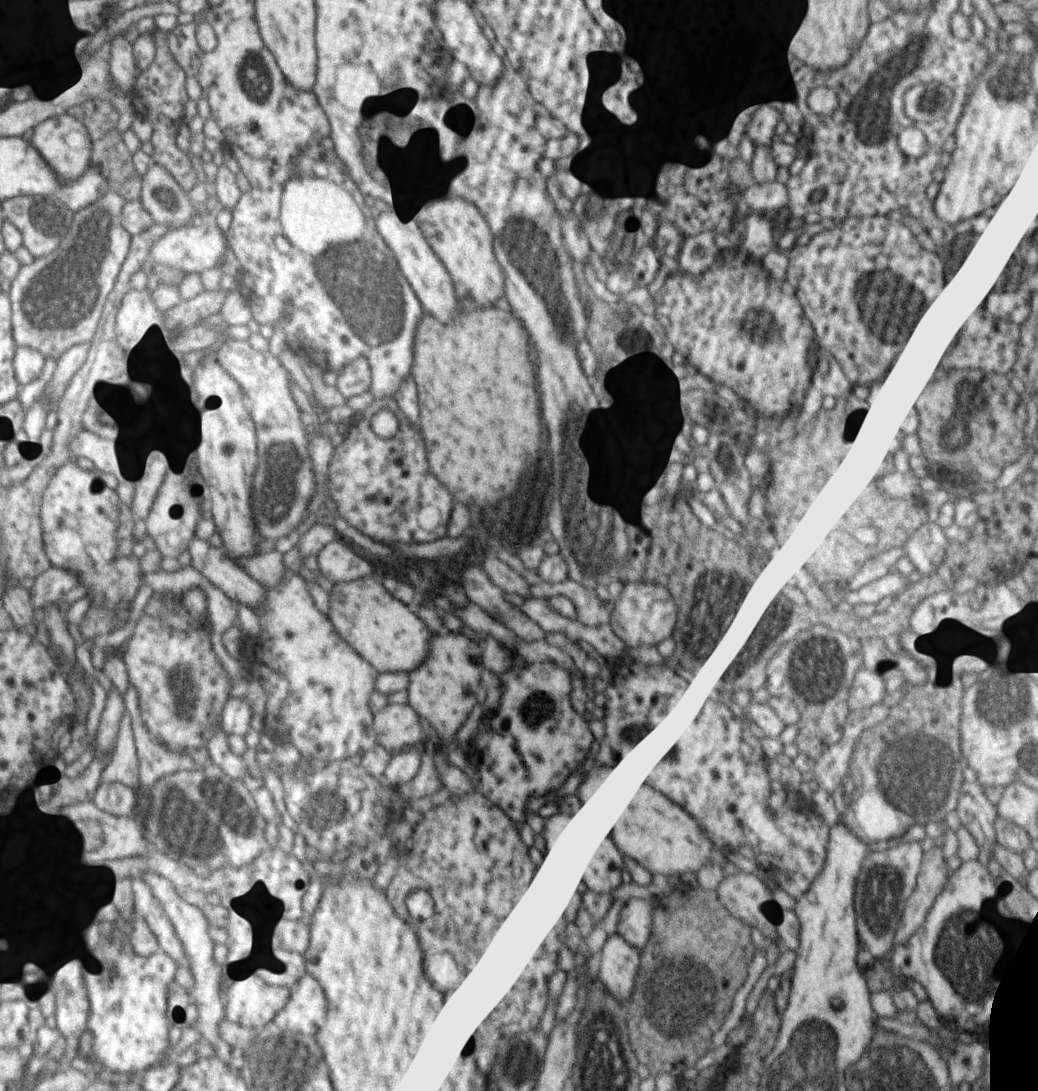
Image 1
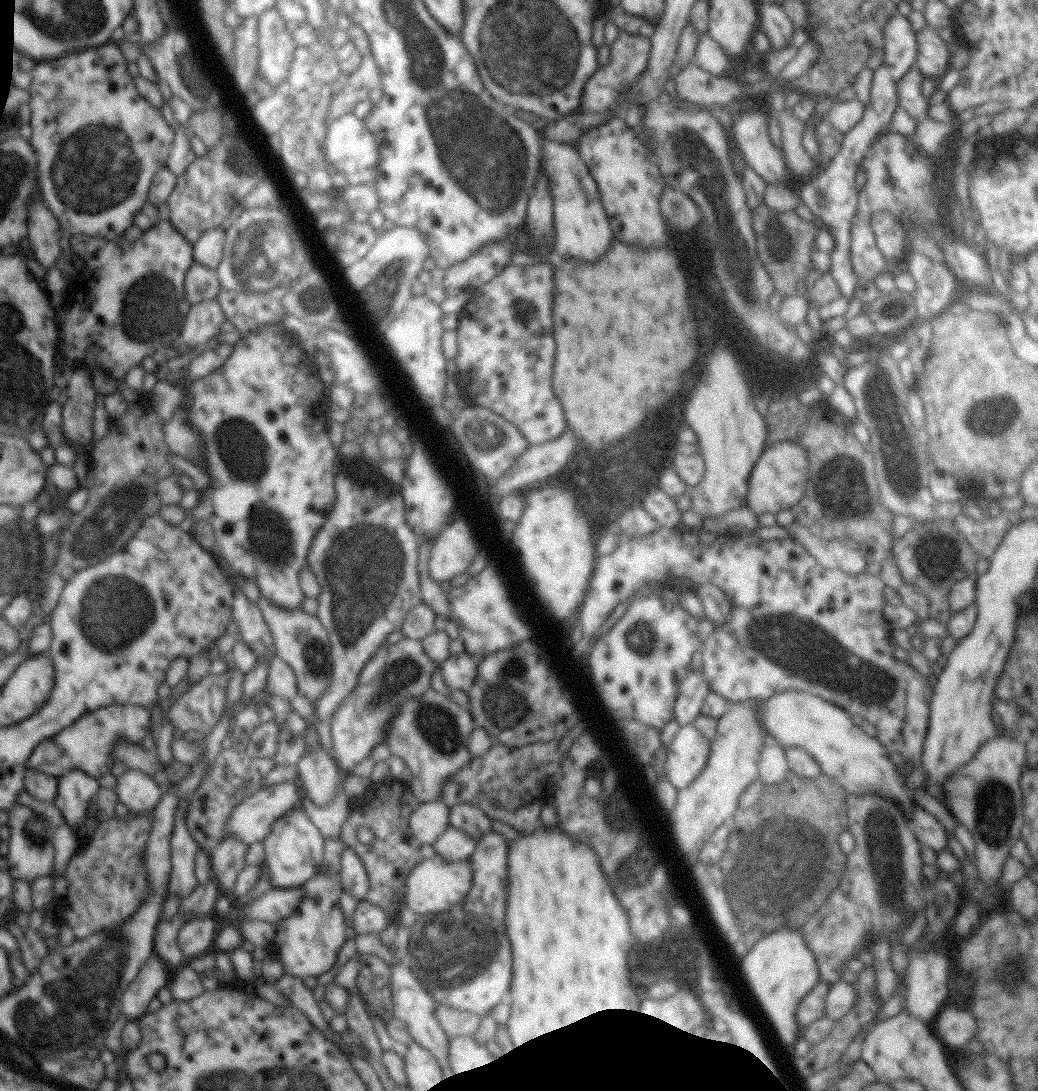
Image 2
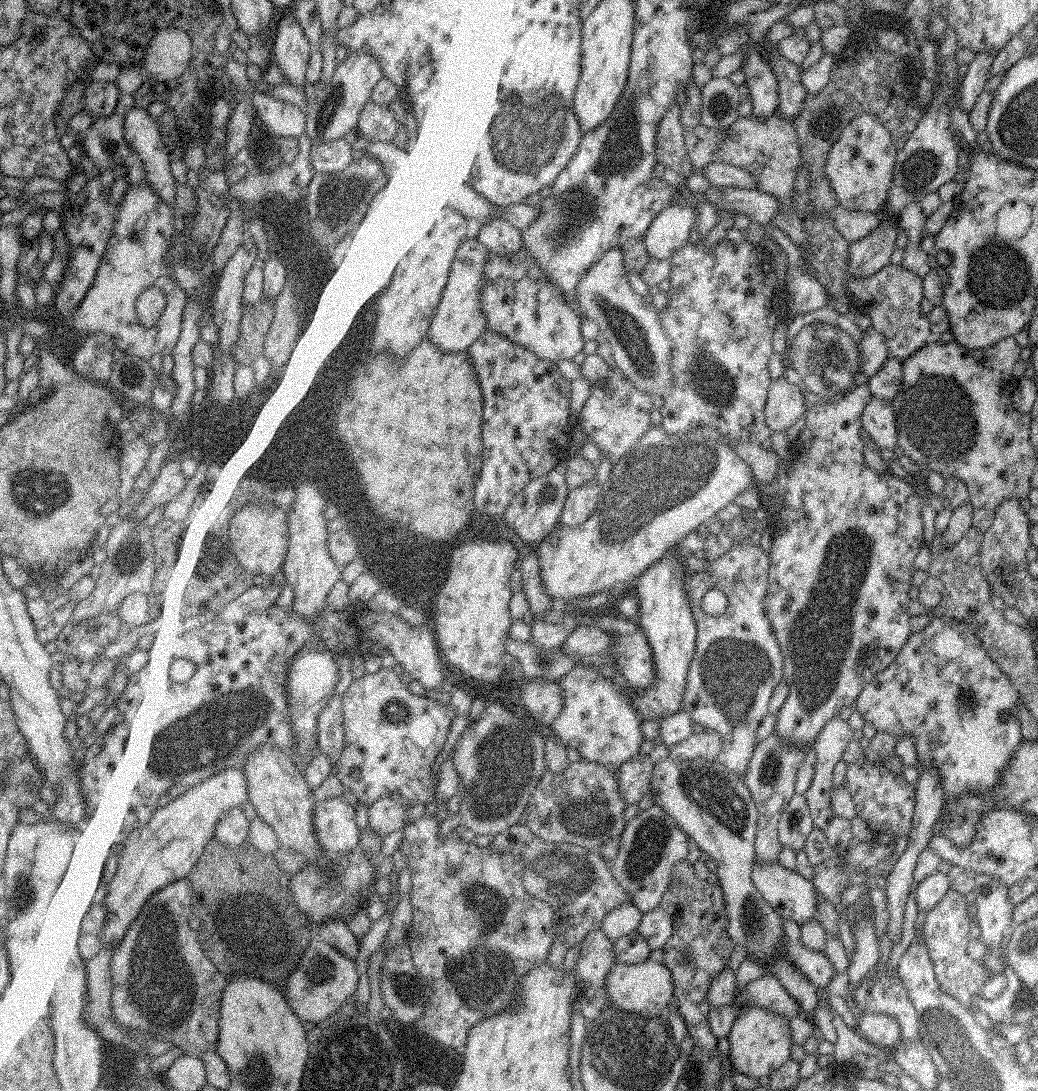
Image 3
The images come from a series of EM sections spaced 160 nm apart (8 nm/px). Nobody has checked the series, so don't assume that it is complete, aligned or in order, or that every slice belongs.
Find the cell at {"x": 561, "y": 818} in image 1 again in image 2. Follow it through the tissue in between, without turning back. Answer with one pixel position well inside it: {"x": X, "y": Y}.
{"x": 687, "y": 757}

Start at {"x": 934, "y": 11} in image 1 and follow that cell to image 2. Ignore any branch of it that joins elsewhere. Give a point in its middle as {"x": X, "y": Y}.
{"x": 1016, "y": 53}

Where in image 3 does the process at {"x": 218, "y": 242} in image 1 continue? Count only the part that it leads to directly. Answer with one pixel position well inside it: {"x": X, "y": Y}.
{"x": 670, "y": 229}

